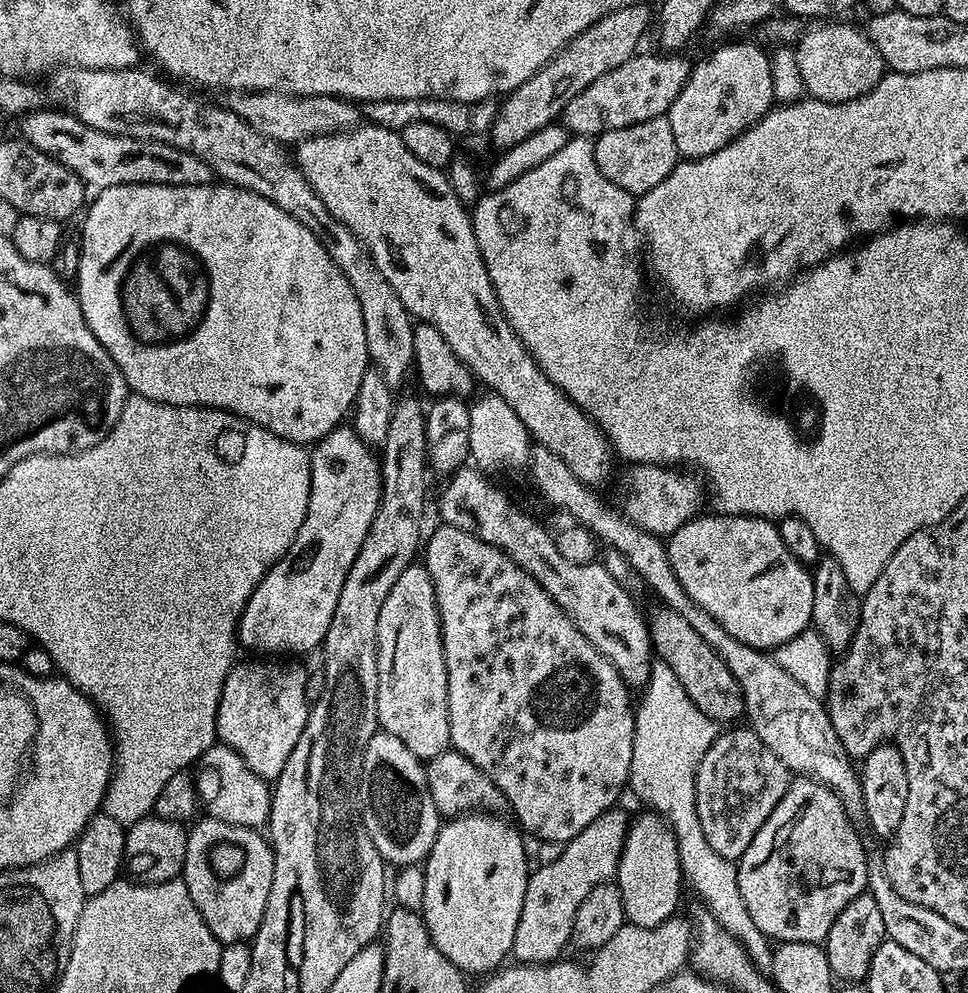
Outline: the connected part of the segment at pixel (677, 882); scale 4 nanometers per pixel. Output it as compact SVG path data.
M644 810L628 826L628 837L614 877L617 890L622 894L625 921L634 926L653 928L677 915L682 889L682 873L678 846L671 828L651 810Z

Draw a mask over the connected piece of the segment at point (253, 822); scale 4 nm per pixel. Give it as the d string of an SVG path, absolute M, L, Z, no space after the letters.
M214 743L210 750L200 755L200 759L194 765L194 779L196 781L196 794L198 804L204 808L213 820L230 822L234 826L246 826L247 828L263 829L270 818L272 809L272 788L269 781L263 780L233 748L225 744Z

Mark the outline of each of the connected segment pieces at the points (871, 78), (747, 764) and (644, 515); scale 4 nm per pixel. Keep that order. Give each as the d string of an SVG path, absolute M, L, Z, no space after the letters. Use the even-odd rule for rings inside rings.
M820 22L801 35L794 45L796 65L805 93L811 99L845 104L859 96L864 96L886 74L886 65L879 50L873 46L863 31L851 28L844 22Z
M732 726L729 732L721 731L717 735L716 741L710 746L710 750L706 750L706 754L702 758L702 762L696 771L696 805L698 806L698 822L702 822L702 831L706 833L706 842L710 842L710 846L717 854L722 854L722 858L736 862L739 861L742 854L746 854L746 846L750 846L750 842L754 842L754 834L758 834L758 830L762 830L762 826L770 818L770 814L774 810L774 806L778 806L778 802L782 802L782 798L786 794L790 783L790 773L788 767L778 758L778 754L774 754L774 750L770 750L770 746L766 746L766 742L762 742L762 738L758 738L758 734L752 732L748 726L736 728L740 726Z
M638 464L631 470L632 485L624 492L622 515L625 520L651 535L659 538L674 535L687 520L693 519L703 509L700 507L704 500L706 504L705 485L699 479L696 481L691 471L663 464Z

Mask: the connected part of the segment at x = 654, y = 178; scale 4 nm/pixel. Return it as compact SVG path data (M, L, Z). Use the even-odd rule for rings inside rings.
M667 116L650 118L650 122L638 122L634 126L622 126L622 130L606 130L594 140L594 162L598 162L598 170L614 186L622 186L633 198L645 196L666 174L675 170L682 157L678 145L674 143L674 130L670 130L670 122Z

